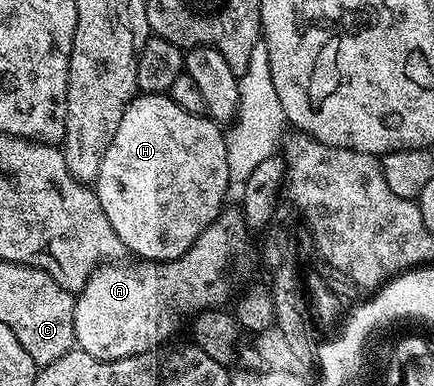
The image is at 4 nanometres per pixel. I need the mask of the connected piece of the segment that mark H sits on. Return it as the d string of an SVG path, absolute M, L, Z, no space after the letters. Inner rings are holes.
M142 92L138 93L123 112L123 120L119 120L119 128L115 128L115 136L111 136L111 144L107 144L103 152L103 164L99 164L99 176L95 183L99 204L103 204L103 212L107 212L107 220L111 220L111 228L115 228L115 236L119 236L119 240L125 245L130 255L138 254L136 256L138 259L150 262L170 262L183 256L183 252L187 252L187 248L191 248L191 244L195 244L198 236L217 219L218 214L222 213L221 201L225 198L225 189L230 189L230 186L227 172L227 148L222 127L209 116L192 114L179 108L179 104L175 104L175 100L170 98L168 93L146 94Z

